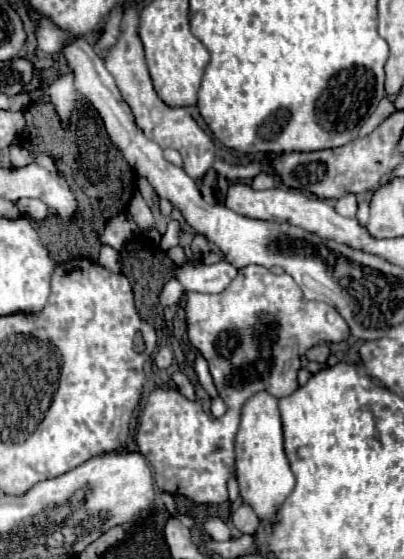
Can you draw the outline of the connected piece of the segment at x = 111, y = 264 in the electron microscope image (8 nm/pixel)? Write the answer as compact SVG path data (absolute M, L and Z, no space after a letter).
M101 246L101 254L97 260L103 268L107 268L109 272L119 272L119 254L115 250L111 250L109 246Z

